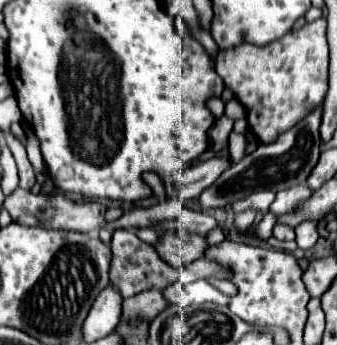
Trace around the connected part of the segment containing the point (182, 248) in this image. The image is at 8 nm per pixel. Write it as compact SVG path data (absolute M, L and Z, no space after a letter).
M163 233L155 249L163 261L171 263L177 269L185 269L195 259L205 257L209 247L205 237L199 237L199 235L191 235L191 239L185 239L185 237L179 239L173 233Z

